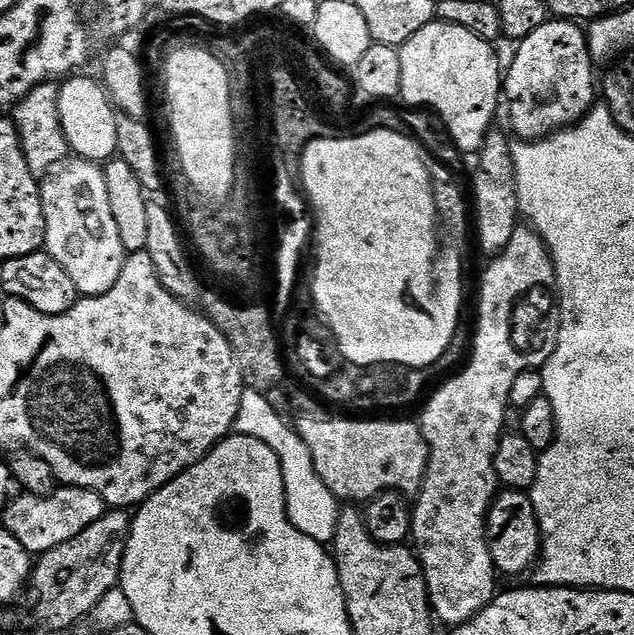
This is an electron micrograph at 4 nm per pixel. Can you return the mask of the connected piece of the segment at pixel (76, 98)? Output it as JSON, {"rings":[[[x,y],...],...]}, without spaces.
{"rings":[[[70,77],[65,80],[59,86],[58,89],[58,100],[60,101],[60,125],[64,129],[64,137],[68,141],[68,145],[70,146],[71,152],[77,158],[84,159],[86,160],[87,163],[97,163],[99,165],[105,164],[107,161],[115,158],[115,156],[118,155],[118,149],[117,149],[117,119],[120,116],[119,112],[116,110],[115,106],[113,103],[110,102],[110,97],[109,95],[106,94],[106,88],[103,86],[101,82],[97,78],[94,79],[78,79],[82,77]]]}

